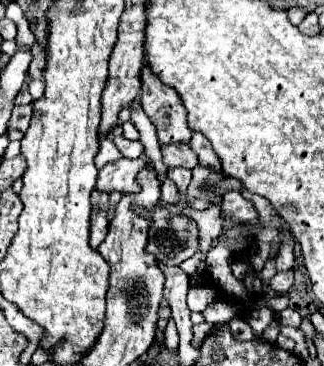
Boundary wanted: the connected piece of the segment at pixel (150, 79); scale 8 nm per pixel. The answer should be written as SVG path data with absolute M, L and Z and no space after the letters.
M149 66L141 70L141 106L153 126L157 128L157 138L161 144L189 142L191 130L187 126L187 112L181 104L179 94L165 86Z

